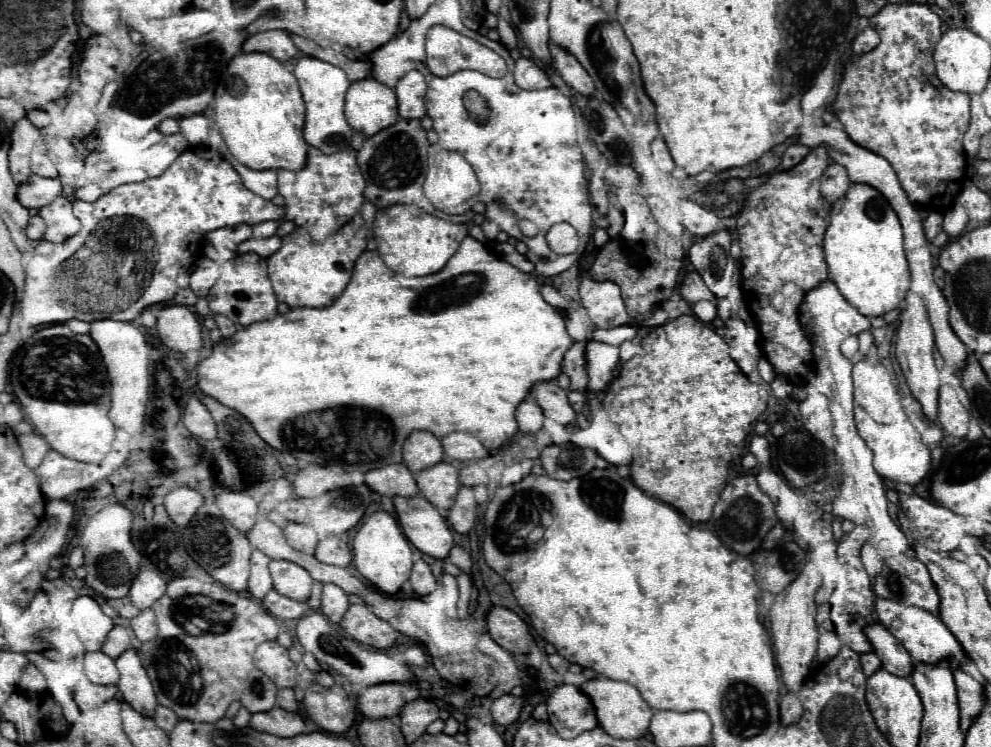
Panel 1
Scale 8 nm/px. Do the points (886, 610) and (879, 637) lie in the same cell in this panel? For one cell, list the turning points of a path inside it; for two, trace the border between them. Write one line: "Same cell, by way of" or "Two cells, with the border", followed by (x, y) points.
Two cells, with the border (874, 620), (891, 631), (899, 640), (899, 643), (909, 652), (914, 662)

